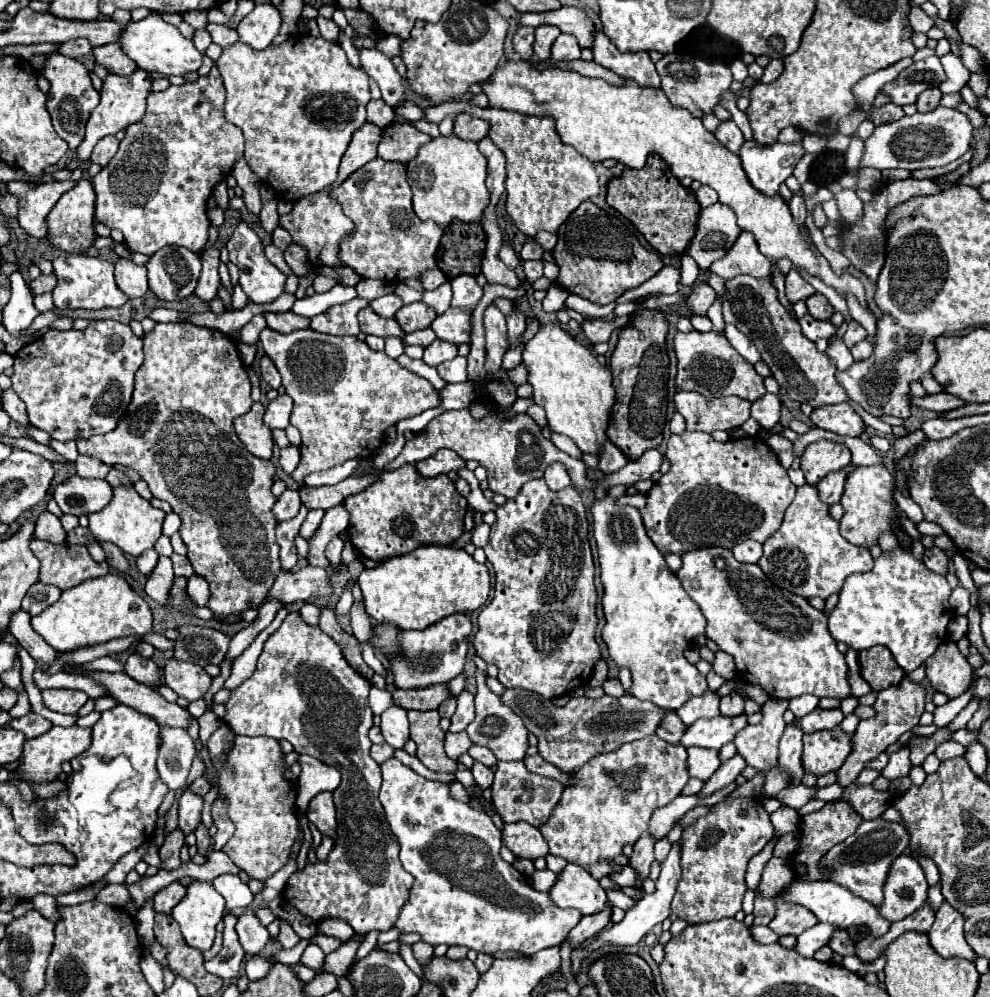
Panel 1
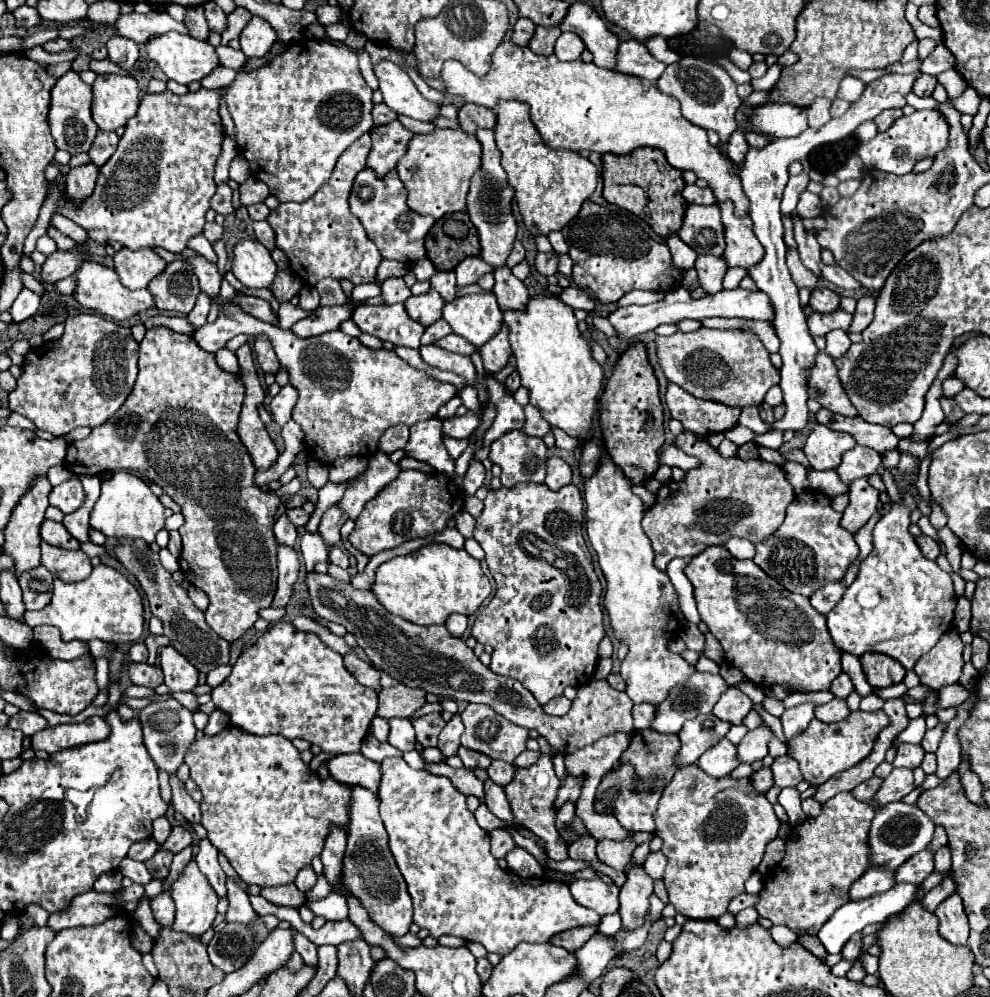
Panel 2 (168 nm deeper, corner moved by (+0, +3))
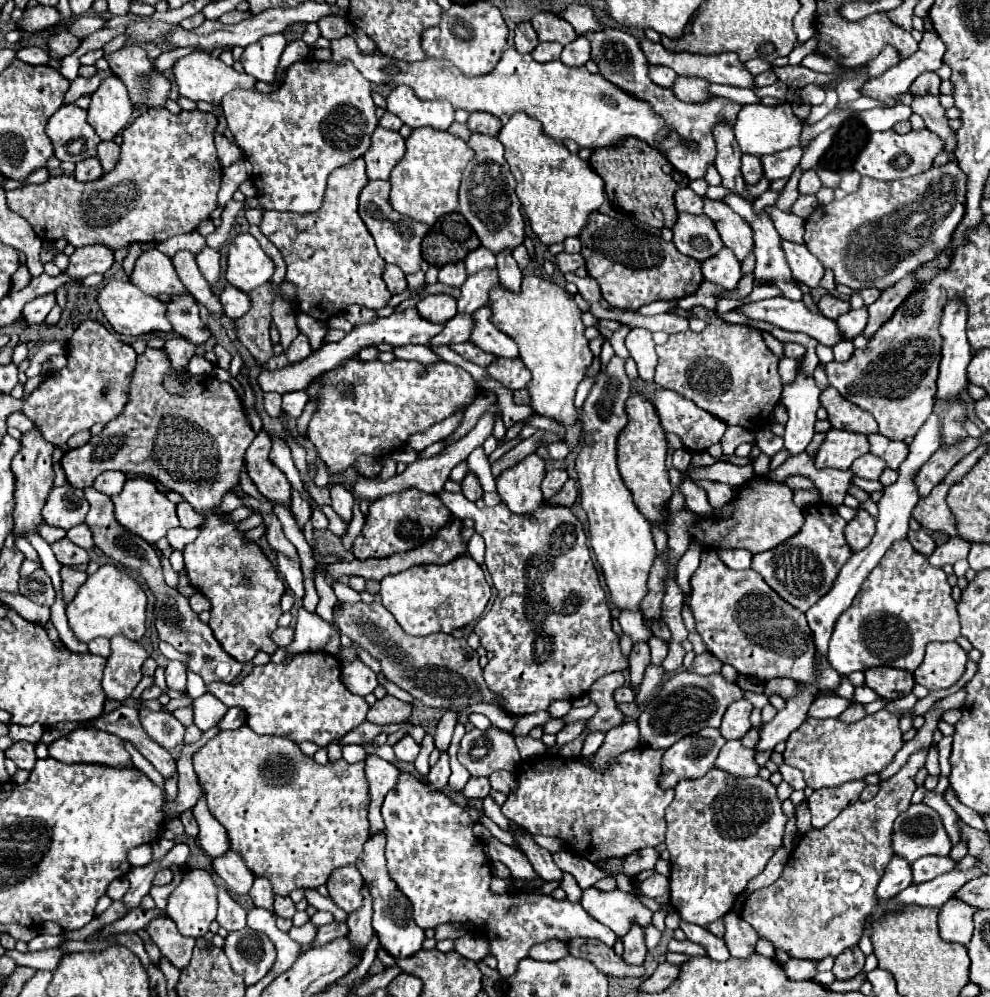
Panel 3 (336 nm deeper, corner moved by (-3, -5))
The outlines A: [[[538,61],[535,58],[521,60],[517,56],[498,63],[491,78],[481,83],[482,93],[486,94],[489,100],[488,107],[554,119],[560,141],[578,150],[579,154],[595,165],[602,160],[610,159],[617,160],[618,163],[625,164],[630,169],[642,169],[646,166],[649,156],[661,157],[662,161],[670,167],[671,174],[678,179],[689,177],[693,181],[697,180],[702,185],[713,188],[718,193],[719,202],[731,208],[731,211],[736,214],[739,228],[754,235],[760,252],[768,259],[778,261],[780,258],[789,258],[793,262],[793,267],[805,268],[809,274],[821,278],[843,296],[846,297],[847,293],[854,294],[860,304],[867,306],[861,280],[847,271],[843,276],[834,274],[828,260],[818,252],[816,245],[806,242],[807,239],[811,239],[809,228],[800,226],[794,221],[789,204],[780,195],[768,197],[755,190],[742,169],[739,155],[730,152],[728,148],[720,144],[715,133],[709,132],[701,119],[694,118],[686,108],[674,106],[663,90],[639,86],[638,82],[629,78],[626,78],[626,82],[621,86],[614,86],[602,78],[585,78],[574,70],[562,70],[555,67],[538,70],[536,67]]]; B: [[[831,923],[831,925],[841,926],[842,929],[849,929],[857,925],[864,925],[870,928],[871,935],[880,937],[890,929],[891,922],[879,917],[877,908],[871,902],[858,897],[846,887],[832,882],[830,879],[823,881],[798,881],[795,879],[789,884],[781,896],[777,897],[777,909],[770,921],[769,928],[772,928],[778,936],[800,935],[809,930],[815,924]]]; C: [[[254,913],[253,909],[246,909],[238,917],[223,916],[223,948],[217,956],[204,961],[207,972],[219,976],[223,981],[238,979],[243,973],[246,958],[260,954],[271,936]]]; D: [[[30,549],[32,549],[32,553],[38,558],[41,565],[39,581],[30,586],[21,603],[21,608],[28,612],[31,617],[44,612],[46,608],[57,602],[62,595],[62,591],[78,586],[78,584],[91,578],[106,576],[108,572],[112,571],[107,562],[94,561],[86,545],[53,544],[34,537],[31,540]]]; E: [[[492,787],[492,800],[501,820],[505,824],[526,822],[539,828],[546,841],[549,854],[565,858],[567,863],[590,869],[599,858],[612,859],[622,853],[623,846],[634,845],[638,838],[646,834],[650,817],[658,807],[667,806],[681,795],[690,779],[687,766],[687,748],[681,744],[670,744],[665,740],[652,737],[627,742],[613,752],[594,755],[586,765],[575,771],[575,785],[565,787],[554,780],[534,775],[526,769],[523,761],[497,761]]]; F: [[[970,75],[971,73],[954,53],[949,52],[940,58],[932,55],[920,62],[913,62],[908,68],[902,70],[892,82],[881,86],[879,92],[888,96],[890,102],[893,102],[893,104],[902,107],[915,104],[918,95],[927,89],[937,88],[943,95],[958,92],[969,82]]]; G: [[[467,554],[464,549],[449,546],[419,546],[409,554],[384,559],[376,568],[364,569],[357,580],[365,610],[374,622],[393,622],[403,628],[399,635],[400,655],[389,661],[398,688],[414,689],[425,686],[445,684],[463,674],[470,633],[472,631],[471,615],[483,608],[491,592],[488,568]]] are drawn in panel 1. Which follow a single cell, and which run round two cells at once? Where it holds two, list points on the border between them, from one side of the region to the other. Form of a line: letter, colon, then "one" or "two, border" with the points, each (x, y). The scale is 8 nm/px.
A: one
B: two, border (781, 896), (804, 905), (819, 921)
C: two, border (237, 917), (234, 929), (238, 936), (239, 944), (248, 955)
D: two, border (39, 581), (56, 585), (63, 590)
E: two, border (565, 787), (552, 813), (538, 827)
F: two, border (939, 58), (944, 76), (937, 84), (937, 87)
G: two, border (469, 616), (466, 613), (455, 612), (446, 615), (425, 628), (403, 630)

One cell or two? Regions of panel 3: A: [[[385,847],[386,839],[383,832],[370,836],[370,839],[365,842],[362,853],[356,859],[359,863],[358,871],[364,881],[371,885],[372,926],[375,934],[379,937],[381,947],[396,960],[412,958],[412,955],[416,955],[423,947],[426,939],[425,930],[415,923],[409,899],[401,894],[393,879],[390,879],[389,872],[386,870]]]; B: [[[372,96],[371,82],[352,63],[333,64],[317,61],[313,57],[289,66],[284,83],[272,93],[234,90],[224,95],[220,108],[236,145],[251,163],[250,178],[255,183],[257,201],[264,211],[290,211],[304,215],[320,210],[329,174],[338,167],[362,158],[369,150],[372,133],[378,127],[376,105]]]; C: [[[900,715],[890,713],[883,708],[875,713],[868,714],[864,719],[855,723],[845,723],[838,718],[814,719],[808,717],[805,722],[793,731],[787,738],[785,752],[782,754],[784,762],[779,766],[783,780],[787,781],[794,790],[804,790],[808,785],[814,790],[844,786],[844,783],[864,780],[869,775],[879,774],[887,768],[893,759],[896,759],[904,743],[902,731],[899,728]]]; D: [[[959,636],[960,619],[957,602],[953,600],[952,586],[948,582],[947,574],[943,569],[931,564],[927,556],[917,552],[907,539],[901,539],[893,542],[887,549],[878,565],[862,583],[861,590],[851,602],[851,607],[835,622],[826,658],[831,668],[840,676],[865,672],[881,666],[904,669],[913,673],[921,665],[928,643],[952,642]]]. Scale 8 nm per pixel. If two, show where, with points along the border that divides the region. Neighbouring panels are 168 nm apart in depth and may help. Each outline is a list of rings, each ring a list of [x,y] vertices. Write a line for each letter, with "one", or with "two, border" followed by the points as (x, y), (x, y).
A: one
B: one
C: two, border (783, 763), (798, 769), (802, 773), (807, 785)
D: one

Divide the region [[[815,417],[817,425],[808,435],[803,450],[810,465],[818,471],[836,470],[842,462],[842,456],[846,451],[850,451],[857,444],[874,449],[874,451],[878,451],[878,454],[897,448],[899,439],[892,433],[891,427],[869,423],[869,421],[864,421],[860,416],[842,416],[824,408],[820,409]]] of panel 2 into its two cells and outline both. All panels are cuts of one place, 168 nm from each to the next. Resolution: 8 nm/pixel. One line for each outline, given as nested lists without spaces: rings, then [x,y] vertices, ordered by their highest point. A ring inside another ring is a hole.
[[[824,408],[820,409],[815,417],[817,424],[852,435],[858,445],[874,449],[878,454],[897,448],[899,439],[892,433],[891,427],[869,423],[860,416],[842,416]]]
[[[817,424],[808,435],[803,450],[813,469],[827,471],[836,470],[842,456],[856,445],[852,435]]]

